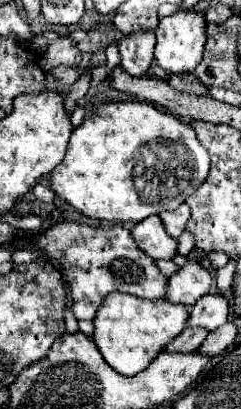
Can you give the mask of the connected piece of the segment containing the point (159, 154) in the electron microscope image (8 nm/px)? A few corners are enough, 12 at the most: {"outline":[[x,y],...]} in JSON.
{"outline":[[139,101],[73,131],[51,189],[139,223],[205,181],[193,127]]}

